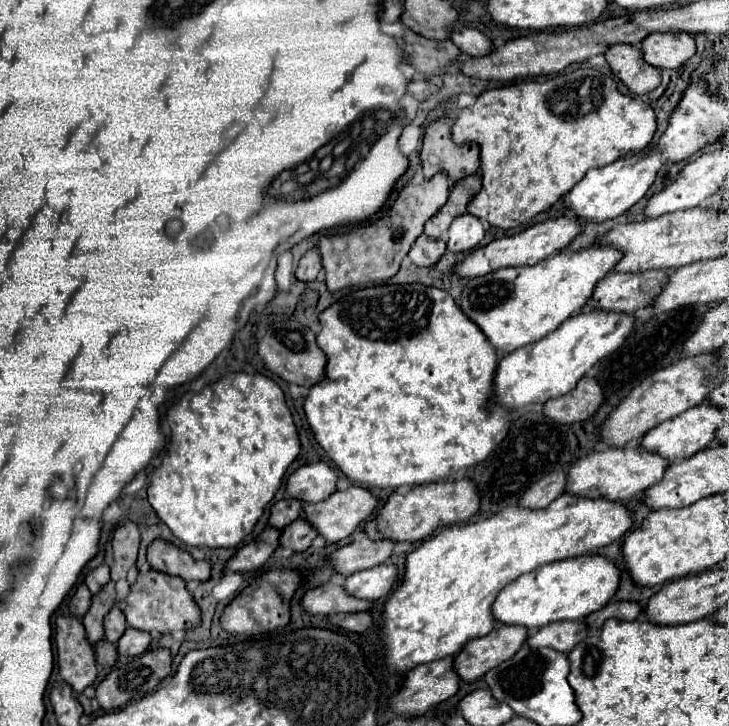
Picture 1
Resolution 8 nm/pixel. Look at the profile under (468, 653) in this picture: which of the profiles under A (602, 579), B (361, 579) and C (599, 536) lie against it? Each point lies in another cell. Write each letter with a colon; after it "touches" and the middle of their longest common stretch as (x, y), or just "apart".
A: touches (513, 625)
B: apart
C: touches (473, 639)

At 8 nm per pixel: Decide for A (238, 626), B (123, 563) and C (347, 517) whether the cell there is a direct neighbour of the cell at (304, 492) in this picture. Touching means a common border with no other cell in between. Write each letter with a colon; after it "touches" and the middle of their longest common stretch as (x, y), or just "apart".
A: apart
B: apart
C: touches (320, 500)

